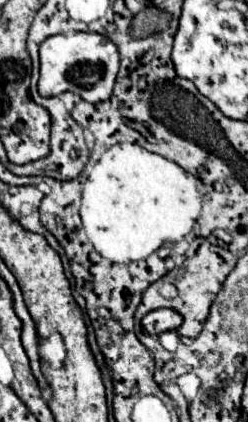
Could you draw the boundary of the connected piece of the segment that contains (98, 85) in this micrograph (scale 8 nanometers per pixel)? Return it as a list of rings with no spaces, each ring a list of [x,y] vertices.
[[[59,33],[47,37],[39,47],[41,57],[41,77],[39,77],[39,95],[55,97],[59,93],[71,91],[89,103],[107,101],[113,93],[115,77],[119,71],[119,51],[115,43],[99,33]]]

